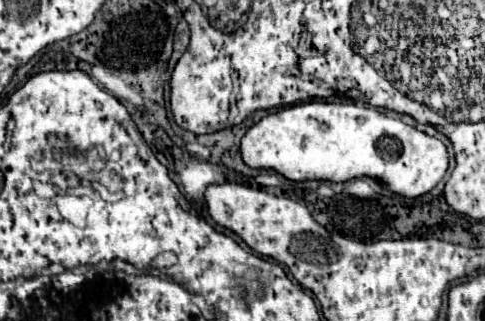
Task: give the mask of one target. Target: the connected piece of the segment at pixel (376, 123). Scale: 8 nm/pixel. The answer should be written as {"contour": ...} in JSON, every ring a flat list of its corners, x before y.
{"contour":[[319,100,301,102,299,105,291,105,277,113,271,113,263,117,257,125,253,125,241,139,241,155,249,167,271,169,291,181,341,183,355,177,371,177,381,181,389,191,397,195,421,197,429,193,445,177,449,169,449,154,443,141,415,129,412,125,409,127,403,123,402,115,404,114,354,100,344,103,327,103]]}

